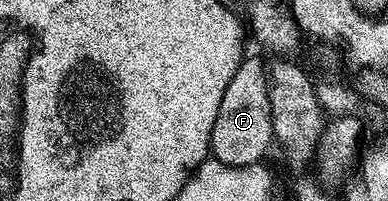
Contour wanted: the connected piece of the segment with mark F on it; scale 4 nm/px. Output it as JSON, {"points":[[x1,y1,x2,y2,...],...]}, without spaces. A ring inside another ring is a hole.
{"points":[[245,57,238,71,230,80,225,95,222,96,218,118,214,120,209,151,223,167,239,170,242,167,261,163,272,137,272,109,270,108,269,90,271,88,267,65,258,58]]}

